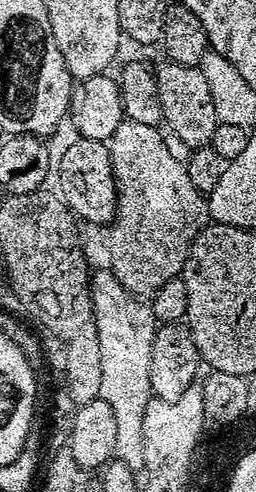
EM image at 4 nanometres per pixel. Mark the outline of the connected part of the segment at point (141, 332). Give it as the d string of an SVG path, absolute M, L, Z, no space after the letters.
M111 270L93 271L90 276L94 322L98 326L98 351L102 358L102 386L99 399L114 410L114 422L118 426L115 459L135 470L144 467L142 444L142 418L146 414L146 402L153 398L150 386L150 349L154 346L154 334L158 327L151 303L144 304L135 292L127 292Z

